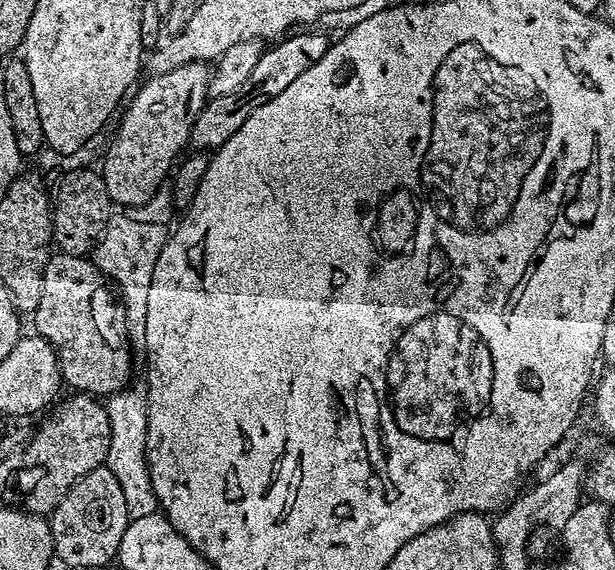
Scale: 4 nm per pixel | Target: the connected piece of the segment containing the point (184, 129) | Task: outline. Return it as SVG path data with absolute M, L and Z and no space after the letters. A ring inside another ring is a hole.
M191 61L174 67L174 71L149 76L149 81L131 94L132 102L130 97L128 110L116 129L116 138L104 153L102 168L106 191L117 206L144 204L165 184L174 169L172 157L179 158L185 152L184 145L186 149L192 136L194 119L198 119L202 107L210 99L209 76L210 69L205 62Z

